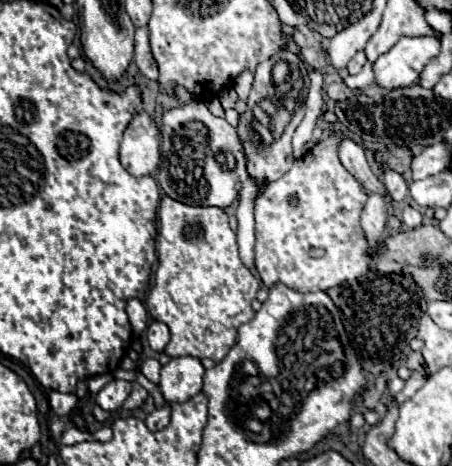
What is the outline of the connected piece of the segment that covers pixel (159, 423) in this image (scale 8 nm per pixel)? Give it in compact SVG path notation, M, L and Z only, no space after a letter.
M169 404L165 406L165 408L159 408L159 410L153 410L147 418L145 418L145 424L147 424L147 428L151 430L151 432L155 432L155 430L163 430L167 424L169 424L169 414L171 414L171 410L169 410Z

